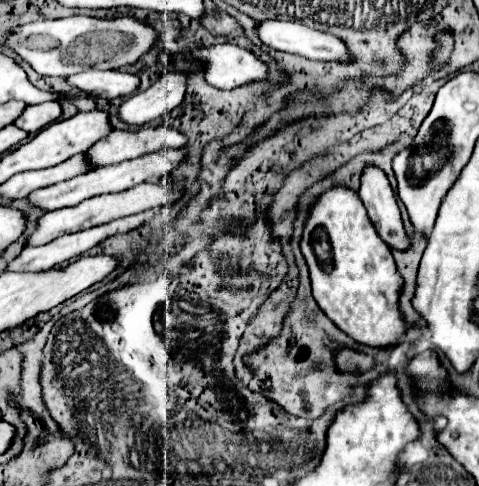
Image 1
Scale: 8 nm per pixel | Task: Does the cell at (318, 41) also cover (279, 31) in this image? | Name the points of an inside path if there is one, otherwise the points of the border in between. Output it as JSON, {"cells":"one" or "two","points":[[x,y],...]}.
{"cells":"one","points":[[299,37]]}

